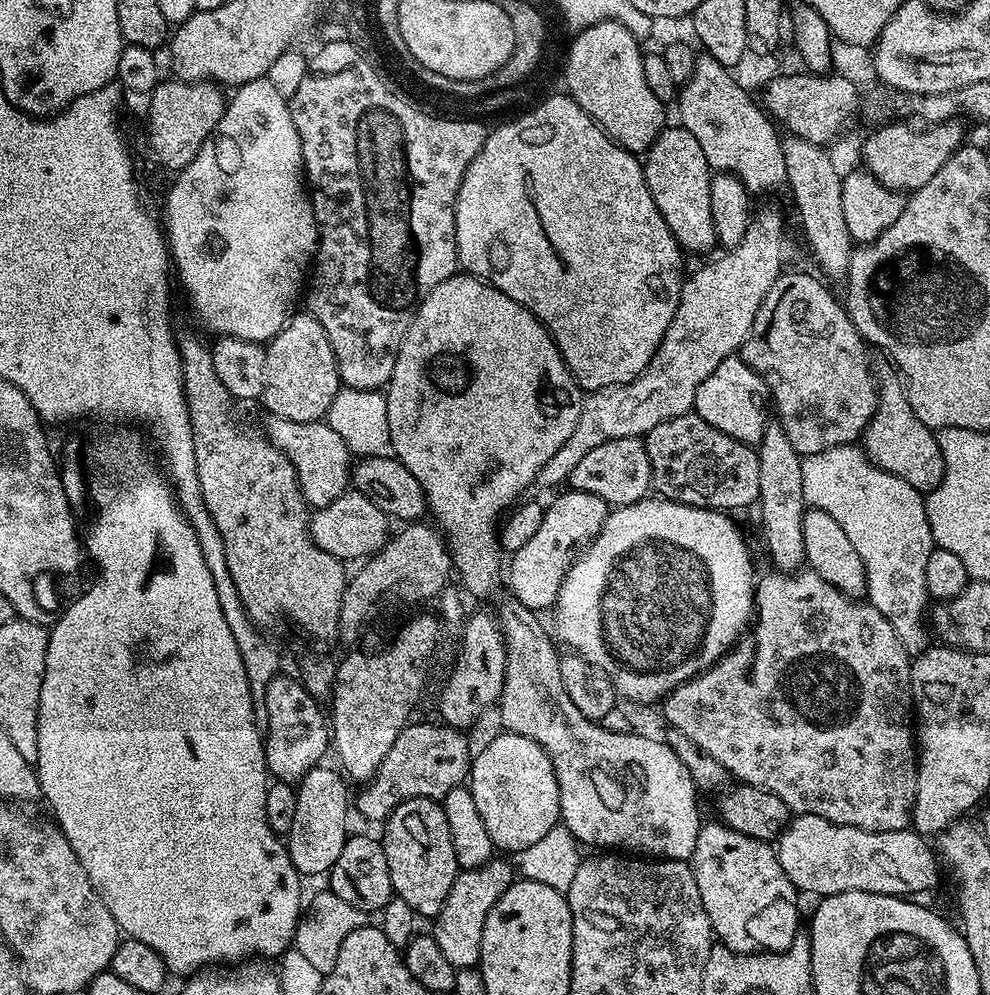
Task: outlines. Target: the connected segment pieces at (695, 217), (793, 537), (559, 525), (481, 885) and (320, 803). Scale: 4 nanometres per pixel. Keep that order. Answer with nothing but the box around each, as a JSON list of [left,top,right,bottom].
[[642,126,717,252],[758,426,806,574],[506,490,610,610],[434,858,514,968],[286,766,350,878]]

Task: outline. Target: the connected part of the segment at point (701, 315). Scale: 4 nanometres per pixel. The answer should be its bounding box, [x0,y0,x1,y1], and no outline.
[535,208,784,488]

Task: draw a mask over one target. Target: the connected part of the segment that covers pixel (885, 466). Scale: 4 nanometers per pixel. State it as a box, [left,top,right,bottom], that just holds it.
[863,362,944,494]

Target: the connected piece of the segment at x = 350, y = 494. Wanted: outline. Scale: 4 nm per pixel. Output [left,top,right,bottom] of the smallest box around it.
[308,490,390,562]

